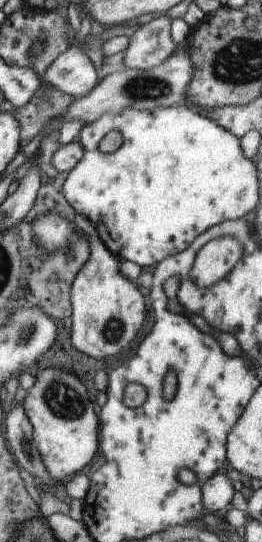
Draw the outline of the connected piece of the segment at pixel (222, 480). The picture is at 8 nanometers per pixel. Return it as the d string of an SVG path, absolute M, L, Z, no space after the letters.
M225 474L211 475L205 480L205 484L200 486L203 512L214 513L217 510L225 510L229 506L234 492L231 481Z

